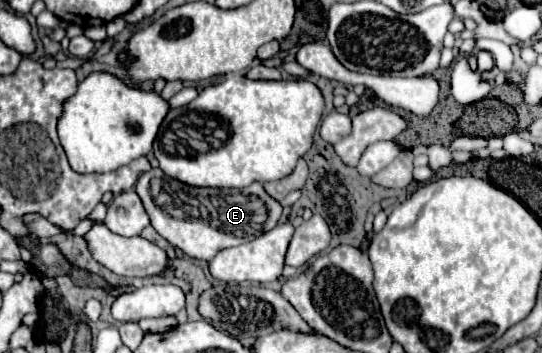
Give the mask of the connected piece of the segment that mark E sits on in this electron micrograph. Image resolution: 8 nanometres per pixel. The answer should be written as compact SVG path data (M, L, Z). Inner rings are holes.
M151 169L137 179L135 191L157 233L199 261L211 261L221 249L257 239L265 229L273 229L281 217L281 205L265 195L261 183L243 189L199 189L183 183L177 187L161 169Z

